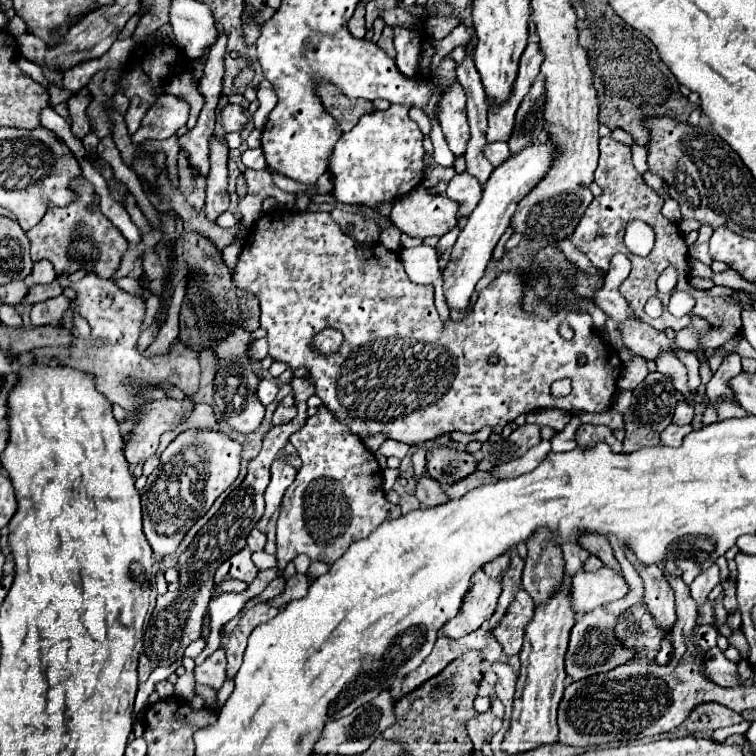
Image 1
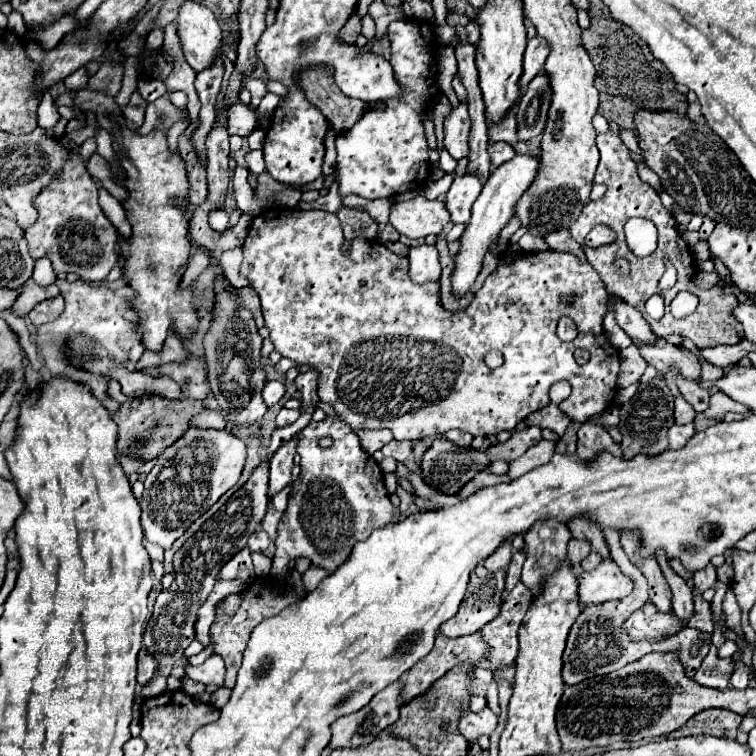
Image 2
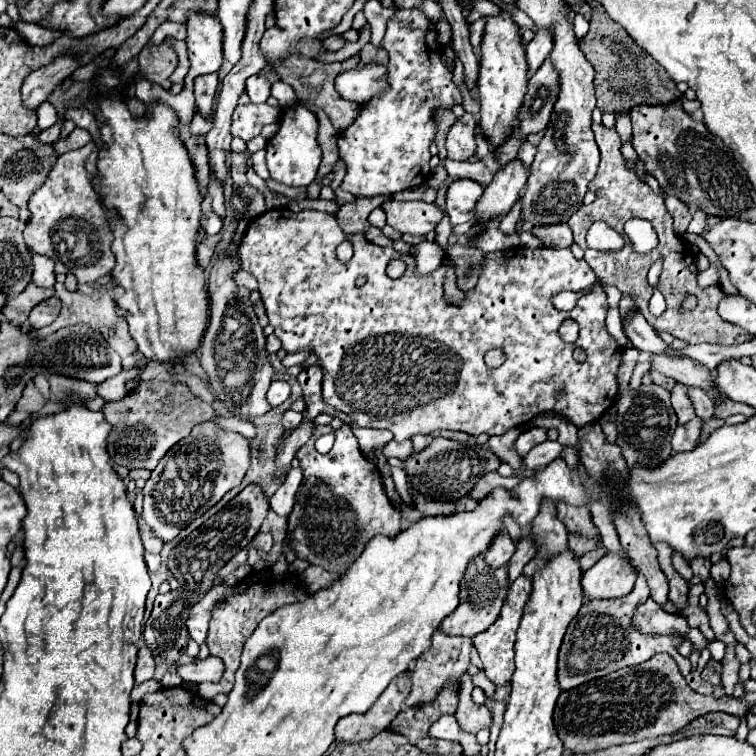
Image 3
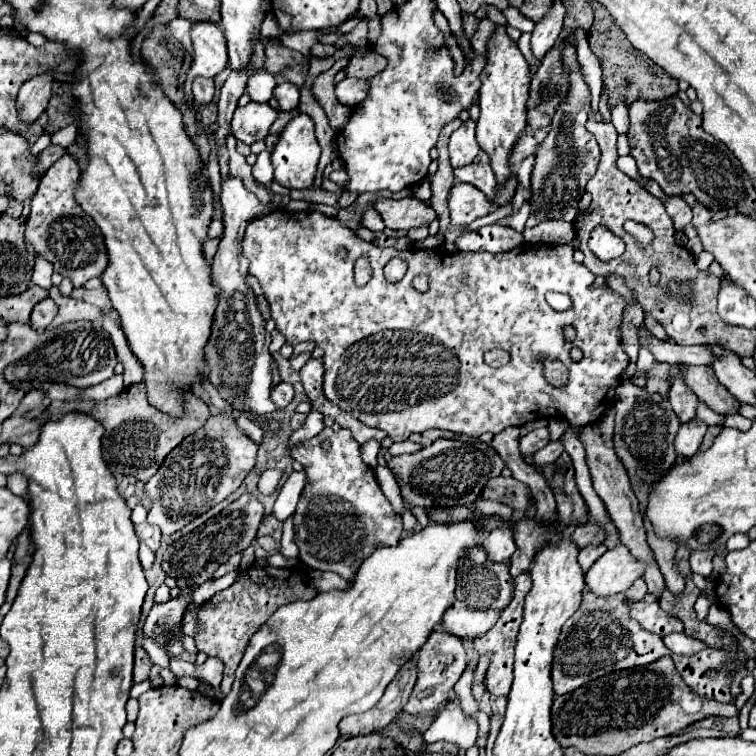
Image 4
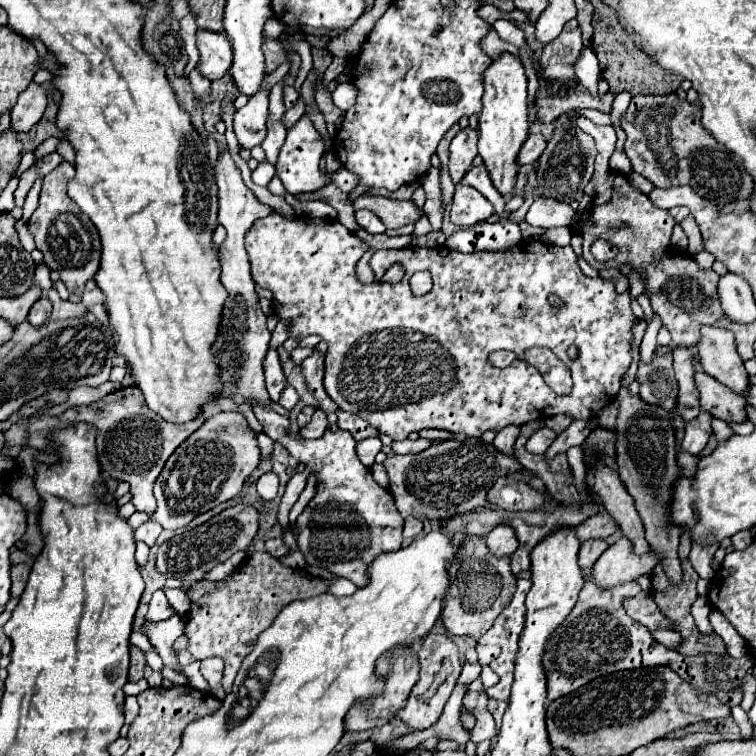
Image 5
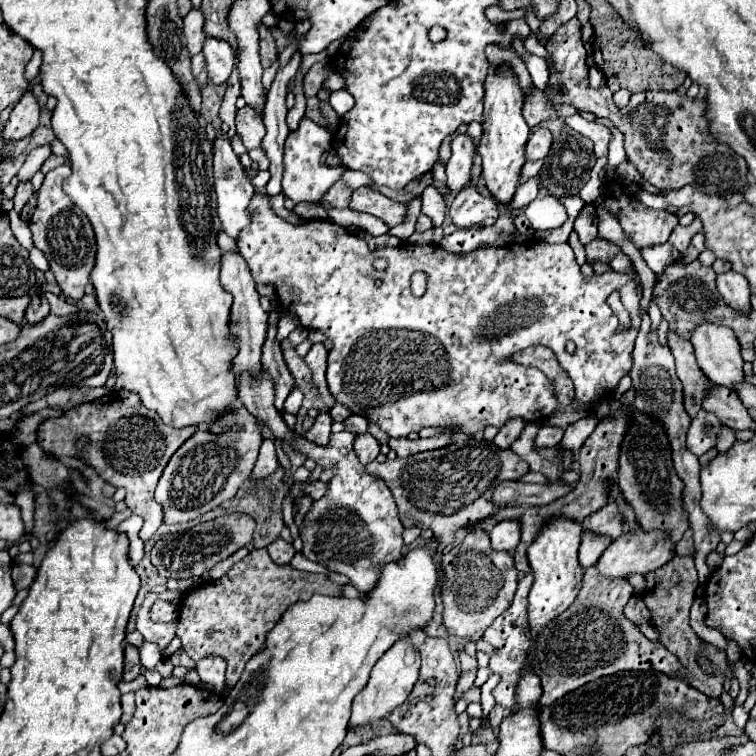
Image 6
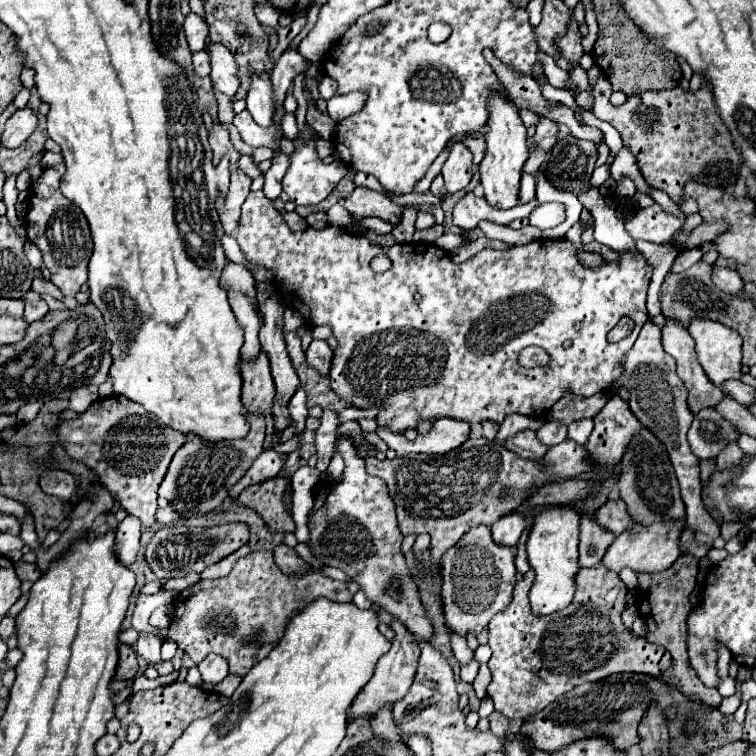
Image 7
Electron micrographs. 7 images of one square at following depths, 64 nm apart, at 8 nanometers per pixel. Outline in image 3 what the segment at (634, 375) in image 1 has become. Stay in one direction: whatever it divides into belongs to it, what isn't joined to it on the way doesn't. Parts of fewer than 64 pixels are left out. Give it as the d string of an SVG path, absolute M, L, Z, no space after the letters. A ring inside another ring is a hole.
M626 348L622 352L622 364L620 364L620 370L618 370L618 384L620 386L628 386L630 378L632 378L632 372L634 372L634 366L638 362L638 354L640 350L638 348Z

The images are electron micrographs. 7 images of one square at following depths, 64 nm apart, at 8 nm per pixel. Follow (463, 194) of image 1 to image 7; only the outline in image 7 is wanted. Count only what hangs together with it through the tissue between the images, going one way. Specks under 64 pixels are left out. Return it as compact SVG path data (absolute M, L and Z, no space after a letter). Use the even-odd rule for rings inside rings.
M466 192L456 202L456 206L452 210L452 218L454 218L456 226L460 226L464 230L474 230L478 226L478 222L484 220L484 218L494 218L496 222L502 222L502 224L508 224L514 218L526 218L536 204L538 204L538 200L532 200L524 206L514 206L510 210L500 210L500 208L490 206L486 198L478 198L474 192Z

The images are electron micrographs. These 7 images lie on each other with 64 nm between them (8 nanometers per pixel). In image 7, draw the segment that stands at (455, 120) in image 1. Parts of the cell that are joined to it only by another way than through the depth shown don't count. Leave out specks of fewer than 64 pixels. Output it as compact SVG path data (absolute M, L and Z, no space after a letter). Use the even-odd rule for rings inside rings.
M454 142L450 148L450 156L442 168L448 192L460 192L468 186L468 182L472 180L470 166L472 166L472 152L464 142Z

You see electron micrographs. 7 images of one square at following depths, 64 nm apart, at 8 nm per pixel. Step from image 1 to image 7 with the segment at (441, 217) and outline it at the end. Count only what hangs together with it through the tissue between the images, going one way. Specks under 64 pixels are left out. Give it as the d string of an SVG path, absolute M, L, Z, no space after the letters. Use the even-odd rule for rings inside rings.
M354 188L354 192L344 200L344 208L356 218L378 216L390 224L398 224L402 216L402 206L370 188Z

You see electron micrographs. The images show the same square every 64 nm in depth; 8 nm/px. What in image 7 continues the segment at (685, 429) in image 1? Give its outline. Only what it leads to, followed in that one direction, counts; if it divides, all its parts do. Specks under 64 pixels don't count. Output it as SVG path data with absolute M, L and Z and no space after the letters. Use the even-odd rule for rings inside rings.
M704 408L694 416L694 422L688 430L688 442L692 452L698 458L714 458L728 440L736 440L738 432L728 426L728 420L724 420L720 414L716 414L714 408Z

